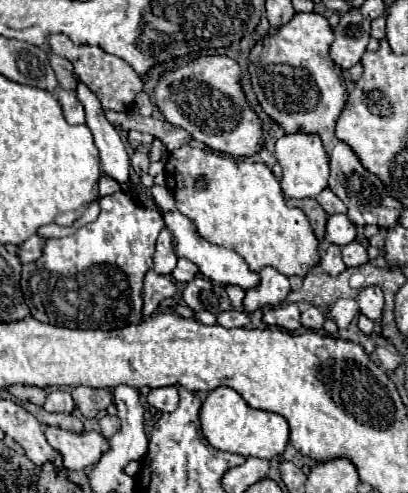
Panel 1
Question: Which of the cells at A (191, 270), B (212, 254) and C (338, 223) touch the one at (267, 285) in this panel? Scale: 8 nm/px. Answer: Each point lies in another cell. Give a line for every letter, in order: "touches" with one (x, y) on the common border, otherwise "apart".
A: apart
B: touches (256, 285)
C: apart

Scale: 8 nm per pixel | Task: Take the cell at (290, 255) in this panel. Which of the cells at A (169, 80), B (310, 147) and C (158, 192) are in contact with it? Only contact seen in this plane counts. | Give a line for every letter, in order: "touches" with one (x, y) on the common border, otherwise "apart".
A: touches (227, 154)
B: touches (282, 189)
C: touches (172, 195)

